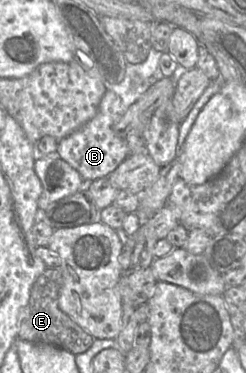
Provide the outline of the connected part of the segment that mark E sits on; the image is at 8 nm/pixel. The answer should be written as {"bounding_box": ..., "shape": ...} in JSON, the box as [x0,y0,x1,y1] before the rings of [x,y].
{"bounding_box":[18,267,94,355],"shape":[[[46,267],[38,276],[31,287],[29,301],[19,315],[18,338],[29,342],[50,344],[74,355],[80,354],[90,348],[94,338],[59,308],[61,285],[62,273],[59,268]]]}

